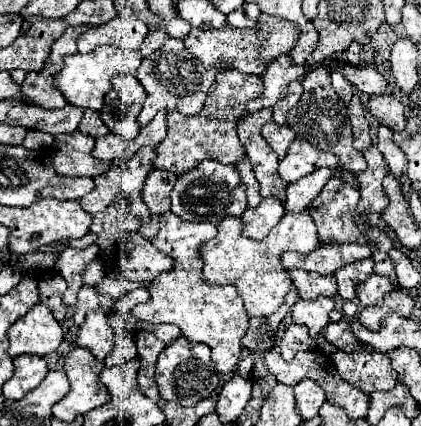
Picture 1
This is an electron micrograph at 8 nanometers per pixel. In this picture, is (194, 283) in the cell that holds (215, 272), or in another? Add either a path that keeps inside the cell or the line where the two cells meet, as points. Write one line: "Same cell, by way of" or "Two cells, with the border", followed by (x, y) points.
Two cells, with the border (202, 248), (201, 255), (204, 261), (202, 276), (204, 280), (208, 284), (220, 286), (233, 284), (238, 289)

